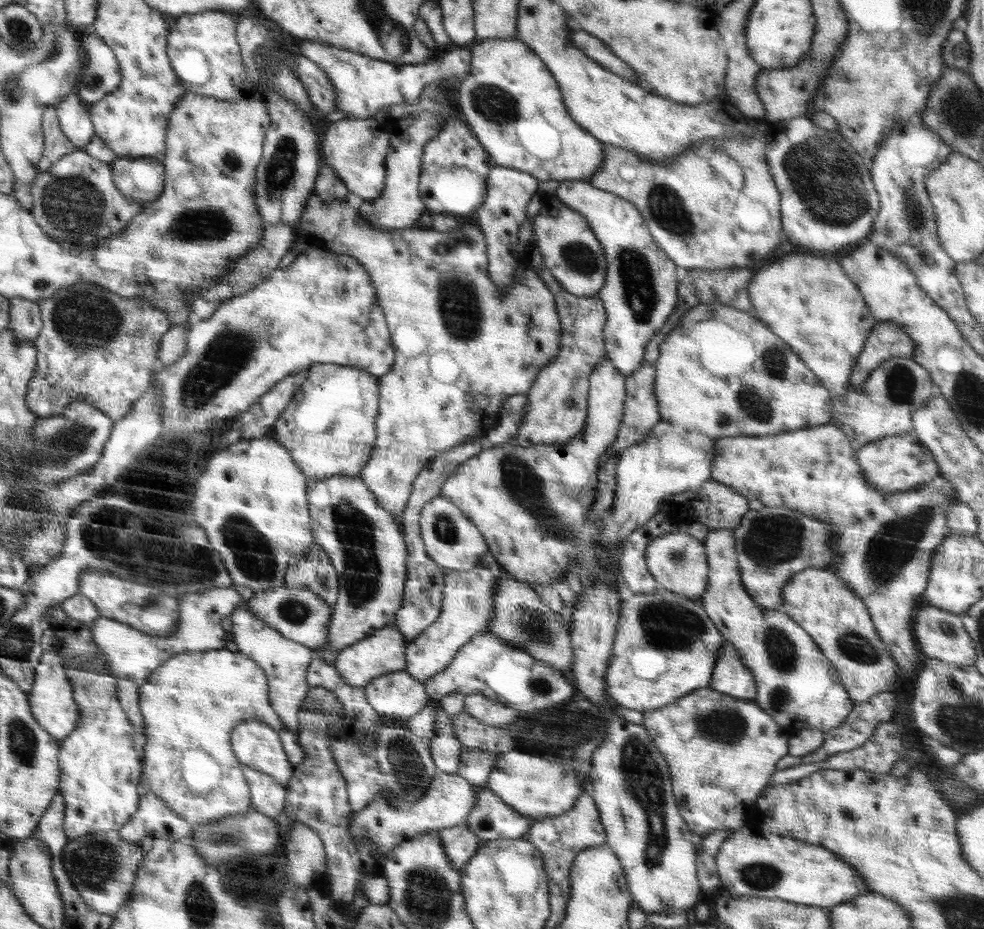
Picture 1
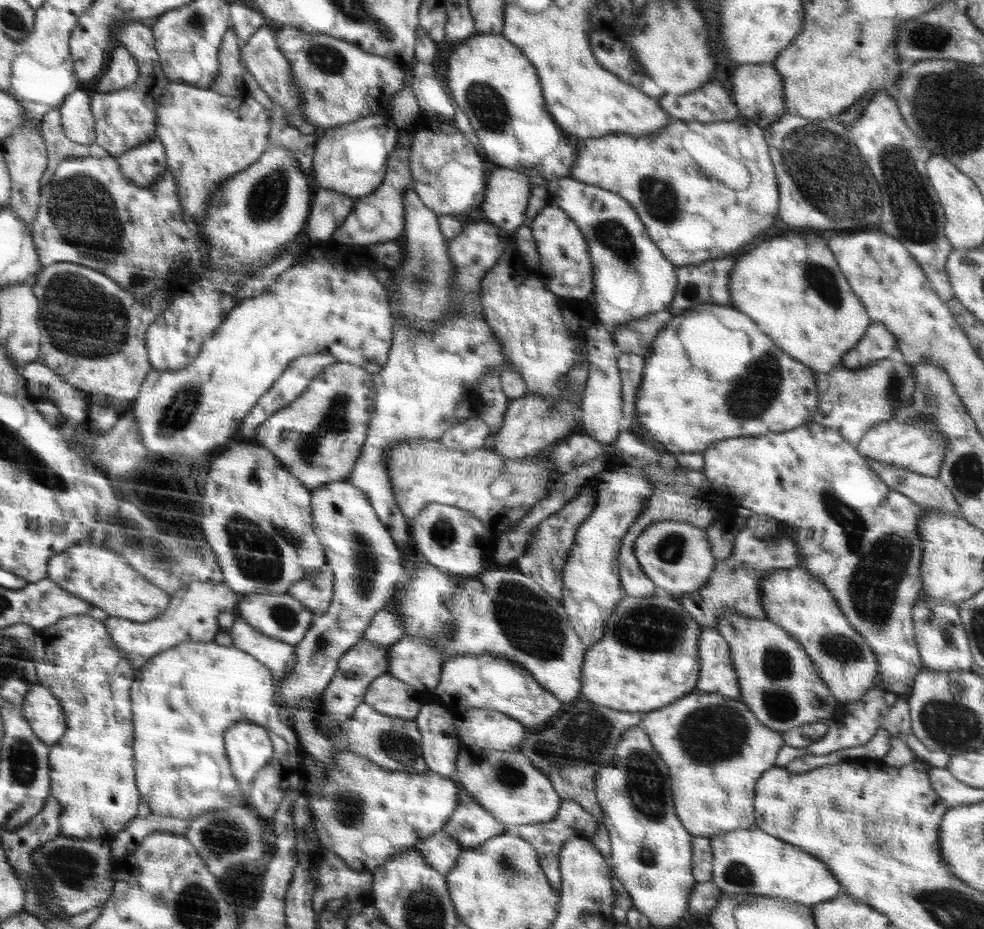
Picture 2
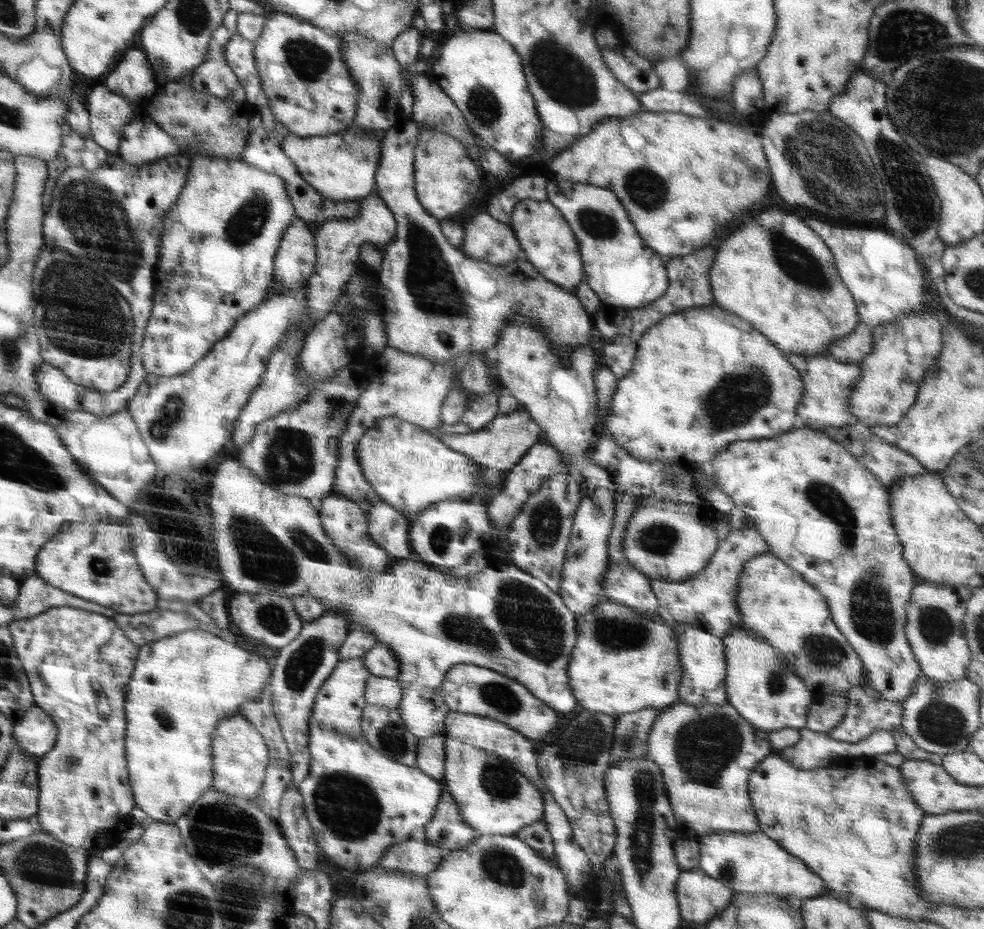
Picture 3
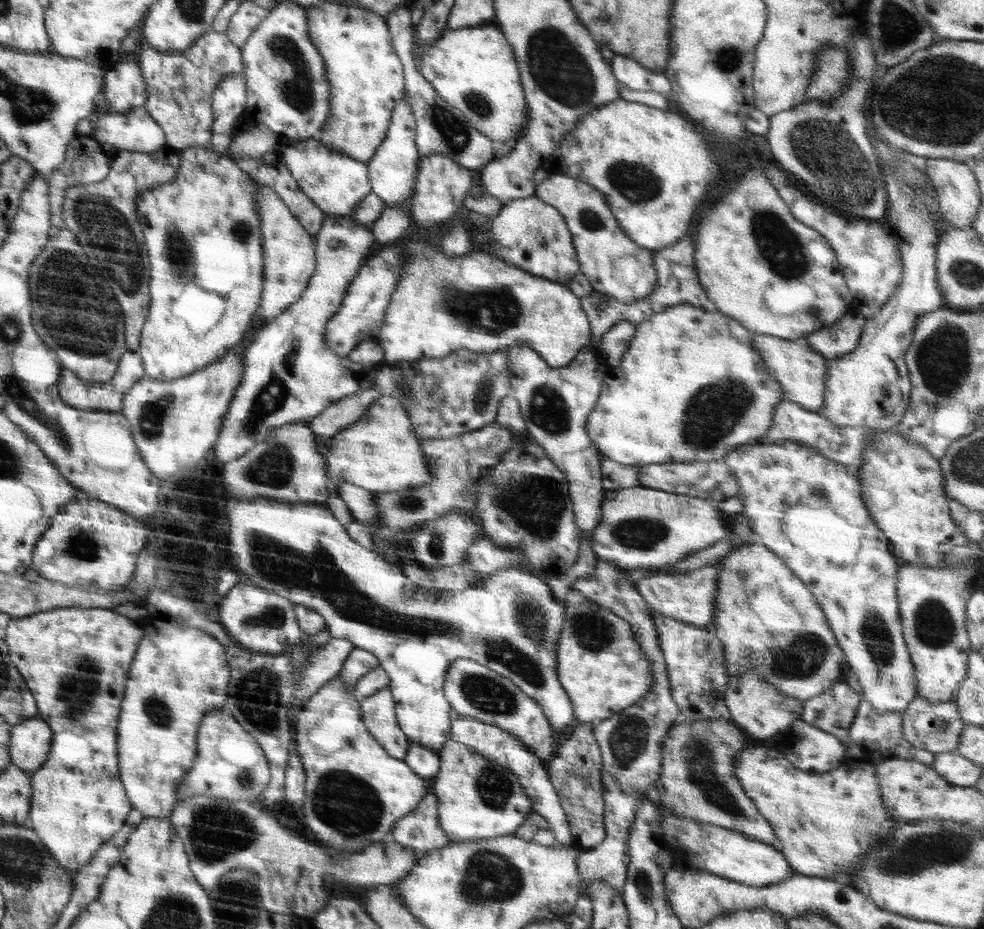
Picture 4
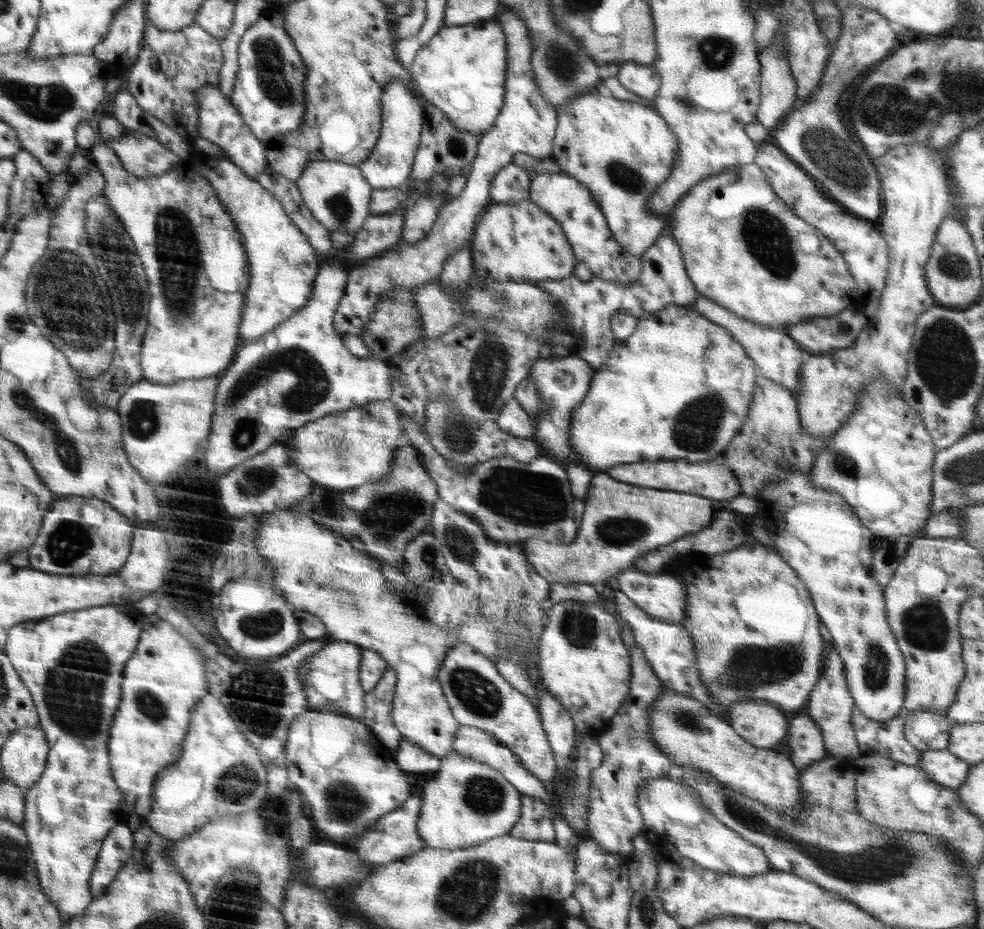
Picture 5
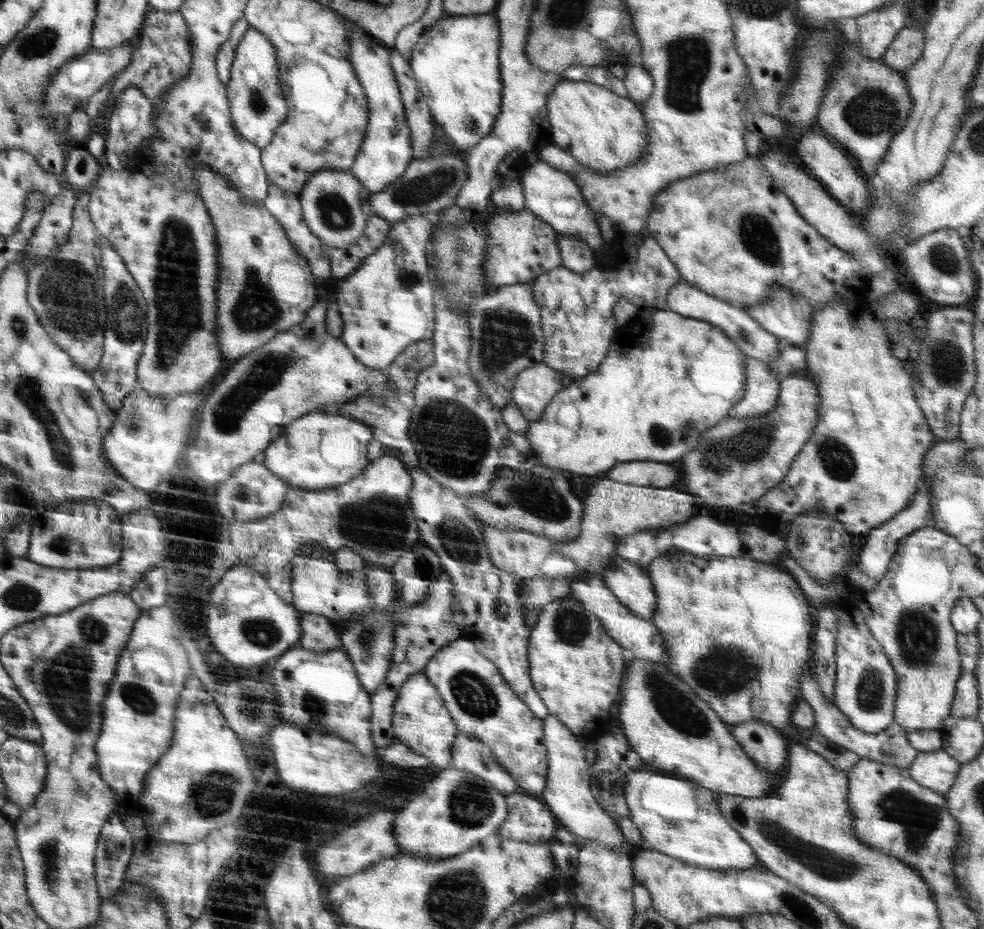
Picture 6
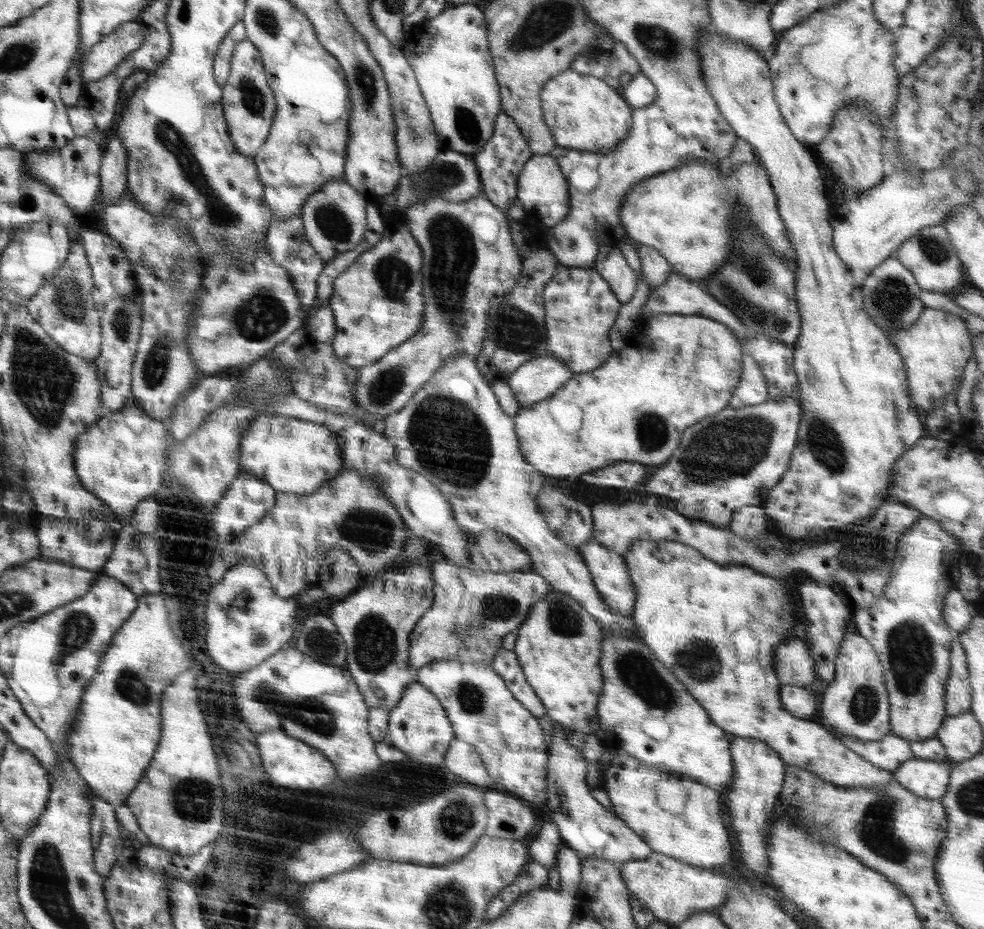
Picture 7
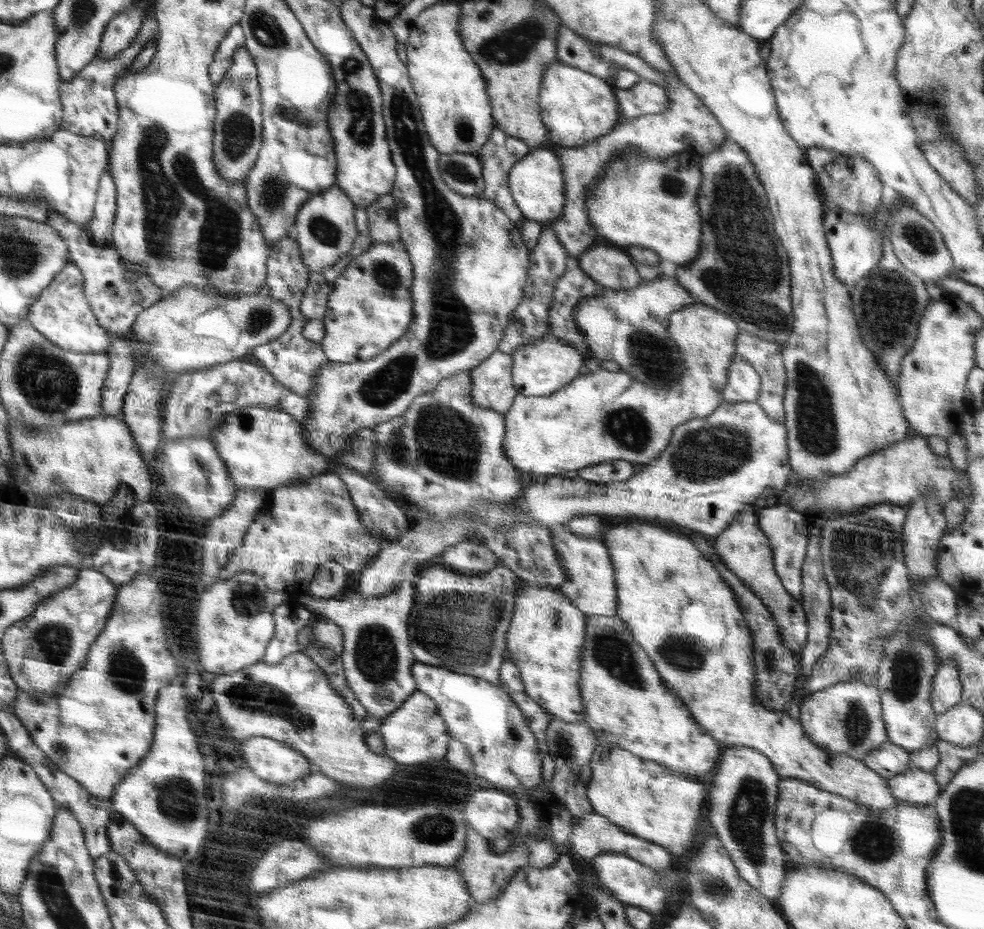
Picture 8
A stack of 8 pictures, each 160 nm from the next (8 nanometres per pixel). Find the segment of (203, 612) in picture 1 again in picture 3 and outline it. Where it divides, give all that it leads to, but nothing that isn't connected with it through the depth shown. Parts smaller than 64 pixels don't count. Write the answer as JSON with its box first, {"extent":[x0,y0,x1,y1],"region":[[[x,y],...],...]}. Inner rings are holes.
{"extent":[114,608,200,649],"region":[[[161,608],[142,614],[116,614],[114,620],[139,649],[165,636],[200,629],[197,620],[187,612],[172,612]]]}

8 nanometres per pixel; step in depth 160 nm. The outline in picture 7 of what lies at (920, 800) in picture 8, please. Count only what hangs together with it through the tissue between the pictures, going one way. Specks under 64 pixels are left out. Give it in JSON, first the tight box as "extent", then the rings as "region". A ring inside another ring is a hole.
{"extent":[893,758,952,799],"region":[[[914,758],[901,764],[893,778],[920,798],[941,799],[947,791],[952,763],[945,760]]]}

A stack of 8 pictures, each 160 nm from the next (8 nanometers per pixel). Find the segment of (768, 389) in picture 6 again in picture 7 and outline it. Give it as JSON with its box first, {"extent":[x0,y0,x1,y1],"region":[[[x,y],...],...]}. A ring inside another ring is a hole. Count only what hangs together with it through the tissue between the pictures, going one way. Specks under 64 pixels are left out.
{"extent":[729,355,768,408],"region":[[[744,355],[742,365],[742,378],[730,398],[729,406],[740,408],[768,401],[767,380],[757,363],[752,357]]]}

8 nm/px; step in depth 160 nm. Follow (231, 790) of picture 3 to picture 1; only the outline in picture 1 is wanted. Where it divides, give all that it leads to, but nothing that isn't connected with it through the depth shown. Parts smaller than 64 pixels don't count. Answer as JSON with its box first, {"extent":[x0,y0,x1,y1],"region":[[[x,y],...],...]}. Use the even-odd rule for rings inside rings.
{"extent":[234,720,294,785],"region":[[[257,720],[234,728],[234,754],[245,768],[256,769],[285,785],[293,778],[294,766],[284,752],[279,734]]]}

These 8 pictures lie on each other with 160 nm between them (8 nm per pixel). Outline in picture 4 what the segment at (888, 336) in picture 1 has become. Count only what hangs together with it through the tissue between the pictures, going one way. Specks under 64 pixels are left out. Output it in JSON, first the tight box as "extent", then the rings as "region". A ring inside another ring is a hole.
{"extent":[805,310,866,360],"region":[[[854,310],[846,312],[829,327],[811,332],[805,339],[818,354],[827,360],[834,360],[858,346],[866,321],[866,318]]]}

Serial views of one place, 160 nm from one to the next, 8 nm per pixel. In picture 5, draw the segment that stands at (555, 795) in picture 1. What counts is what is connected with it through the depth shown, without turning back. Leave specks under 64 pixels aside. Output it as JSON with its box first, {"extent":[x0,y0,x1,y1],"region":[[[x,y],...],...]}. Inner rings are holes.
{"extent":[417,751,521,850],"region":[[[452,751],[441,759],[438,775],[427,782],[421,794],[421,811],[417,822],[417,831],[424,839],[426,847],[455,850],[469,848],[482,841],[509,835],[509,830],[521,815],[521,792],[510,784],[506,777],[489,764],[478,762],[468,756],[460,756]]]}

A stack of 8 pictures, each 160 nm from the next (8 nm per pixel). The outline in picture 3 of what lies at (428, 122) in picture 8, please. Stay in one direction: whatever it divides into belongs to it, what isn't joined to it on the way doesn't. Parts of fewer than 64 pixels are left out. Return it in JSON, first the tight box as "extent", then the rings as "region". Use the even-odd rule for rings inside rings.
{"extent":[430,30,544,164],"region":[[[468,30],[441,42],[440,56],[430,67],[433,81],[460,109],[466,124],[510,164],[544,151],[542,123],[530,94],[516,49],[494,30]]]}

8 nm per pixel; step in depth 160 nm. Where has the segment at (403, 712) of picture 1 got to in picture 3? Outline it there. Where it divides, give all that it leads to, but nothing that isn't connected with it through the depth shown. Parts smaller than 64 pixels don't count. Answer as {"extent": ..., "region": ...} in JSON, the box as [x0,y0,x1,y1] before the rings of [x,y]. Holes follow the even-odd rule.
{"extent":[365,675,401,710],"region":[[[370,675],[370,678],[366,680],[365,701],[368,705],[378,705],[397,710],[401,698],[401,684],[393,677]]]}

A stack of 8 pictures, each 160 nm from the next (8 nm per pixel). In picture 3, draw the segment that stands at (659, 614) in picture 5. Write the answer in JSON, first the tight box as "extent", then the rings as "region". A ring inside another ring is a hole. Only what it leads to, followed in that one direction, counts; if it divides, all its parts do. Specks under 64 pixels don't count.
{"extent":[650,524,768,639],"region":[[[748,524],[746,529],[733,531],[720,540],[709,563],[696,575],[676,582],[650,579],[651,589],[660,608],[673,622],[690,623],[722,639],[734,628],[741,626],[741,612],[737,607],[737,580],[742,569],[750,559],[768,552],[765,538]]]}

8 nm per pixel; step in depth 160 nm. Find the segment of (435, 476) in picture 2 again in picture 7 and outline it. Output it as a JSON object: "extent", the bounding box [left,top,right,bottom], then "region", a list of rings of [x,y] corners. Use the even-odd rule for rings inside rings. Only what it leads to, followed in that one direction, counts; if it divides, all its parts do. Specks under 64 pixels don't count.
{"extent":[239,414,344,494],"region":[[[258,414],[250,424],[250,428],[244,432],[239,444],[239,464],[241,465],[239,470],[241,473],[250,473],[266,481],[266,484],[277,492],[312,494],[338,473],[344,472],[339,438],[328,427],[314,422],[282,414]]]}

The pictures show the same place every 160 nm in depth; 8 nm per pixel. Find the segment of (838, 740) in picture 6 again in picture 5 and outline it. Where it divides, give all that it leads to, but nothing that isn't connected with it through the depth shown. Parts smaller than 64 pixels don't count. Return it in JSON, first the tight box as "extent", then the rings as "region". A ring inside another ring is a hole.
{"extent":[851,710,923,765],"region":[[[854,710],[851,722],[862,754],[880,755],[907,765],[919,763],[923,751],[906,740],[905,720],[902,717],[876,722]]]}

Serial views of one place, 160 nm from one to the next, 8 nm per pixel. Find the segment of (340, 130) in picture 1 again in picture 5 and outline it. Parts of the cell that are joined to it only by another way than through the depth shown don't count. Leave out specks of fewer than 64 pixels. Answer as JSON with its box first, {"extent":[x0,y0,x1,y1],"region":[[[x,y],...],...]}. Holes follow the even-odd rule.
{"extent":[296,160,373,234],"region":[[[328,160],[312,161],[306,165],[296,184],[303,203],[329,232],[345,230],[355,234],[370,215],[369,202],[373,188],[366,182],[359,165]]]}

